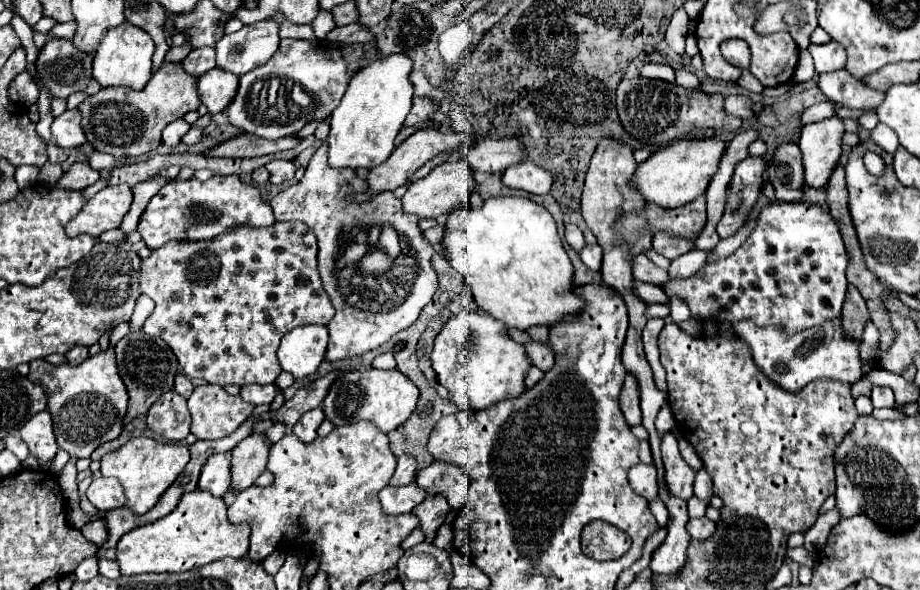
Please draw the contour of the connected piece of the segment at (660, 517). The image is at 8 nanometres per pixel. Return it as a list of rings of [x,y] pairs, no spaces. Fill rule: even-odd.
[[[657,497],[649,502],[649,508],[651,510],[651,514],[657,518],[659,526],[663,526],[663,528],[665,528],[665,524],[667,524],[669,520],[669,513],[663,501]]]

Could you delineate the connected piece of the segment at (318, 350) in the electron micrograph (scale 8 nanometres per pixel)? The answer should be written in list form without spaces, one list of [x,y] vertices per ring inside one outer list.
[[[301,326],[283,336],[277,358],[281,368],[299,380],[319,368],[325,348],[327,326]]]

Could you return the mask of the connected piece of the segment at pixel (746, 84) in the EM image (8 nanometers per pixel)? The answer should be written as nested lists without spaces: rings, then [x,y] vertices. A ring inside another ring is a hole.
[[[743,72],[743,74],[741,74],[739,86],[743,86],[743,88],[749,90],[749,92],[755,92],[755,94],[763,94],[763,90],[765,90],[765,86],[759,84],[759,82],[749,74],[749,72]]]

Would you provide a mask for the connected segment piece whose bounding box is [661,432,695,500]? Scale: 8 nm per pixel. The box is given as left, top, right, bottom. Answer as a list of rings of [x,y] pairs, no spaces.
[[[665,432],[661,452],[665,460],[665,482],[669,484],[669,492],[681,496],[683,500],[689,500],[693,496],[695,470],[681,458],[673,432]]]

